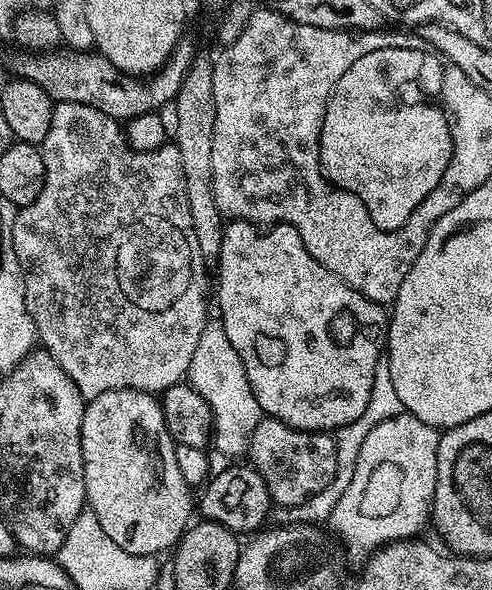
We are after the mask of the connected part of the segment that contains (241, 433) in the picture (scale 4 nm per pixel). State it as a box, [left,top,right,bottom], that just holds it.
[188,319,264,456]

